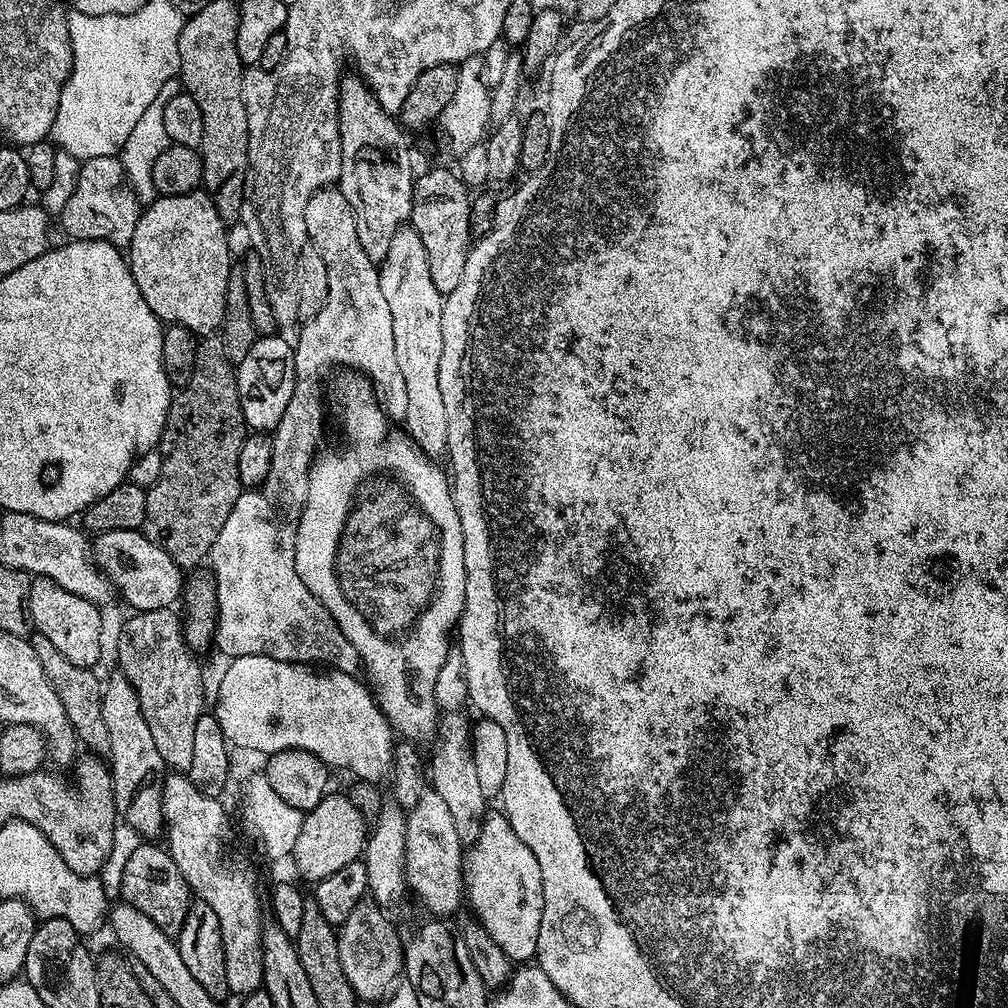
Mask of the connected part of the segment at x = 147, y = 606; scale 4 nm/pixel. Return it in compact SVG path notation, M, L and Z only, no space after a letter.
M110 530L99 533L91 541L92 559L107 576L113 589L136 612L146 610L162 610L172 608L181 599L186 583L185 573L150 538L146 538L140 530Z

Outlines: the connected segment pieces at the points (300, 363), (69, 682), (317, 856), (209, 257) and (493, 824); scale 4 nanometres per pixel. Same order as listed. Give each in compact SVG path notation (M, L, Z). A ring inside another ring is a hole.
M339 187L319 188L310 202L306 202L304 217L308 239L318 254L322 254L322 262L326 262L326 306L322 306L322 310L318 310L312 320L303 321L301 328L304 329L300 337L294 340L296 385L294 394L290 394L290 406L286 406L286 414L282 414L282 422L278 422L271 433L274 454L270 454L270 474L266 474L258 487L241 491L238 502L234 502L234 510L230 510L230 518L222 522L222 530L218 530L218 538L214 538L214 546L206 557L207 563L212 563L210 579L216 585L214 648L224 658L269 656L291 664L327 666L337 672L356 674L362 668L360 656L334 622L330 610L326 610L326 606L322 606L322 602L318 602L318 598L306 590L306 582L298 578L296 569L298 522L306 506L308 472L318 455L316 447L320 444L320 423L324 420L324 404L320 401L320 375L341 368L367 376L372 381L372 389L376 391L376 399L390 418L403 418L406 414L406 385L402 382L398 358L394 354L394 321L390 319L390 305L382 295L380 269L368 257L366 250L362 250L362 242L358 242L358 228L354 226L350 202L346 202Z
M33 631L30 636L30 639L32 641L32 645L34 646L34 654L38 654L38 662L42 662L42 674L46 674L46 678L50 682L50 686L54 686L54 694L58 694L58 698L62 702L62 706L64 707L64 709L66 710L66 714L70 718L70 726L72 727L72 729L74 731L76 731L77 741L79 741L79 743L81 745L83 745L83 747L85 744L85 746L88 747L85 749L87 749L87 751L89 753L95 754L101 758L107 757L108 751L110 750L110 734L106 730L106 722L102 718L102 706L100 705L100 694L102 691L101 677L99 677L99 678L96 677L95 675L97 673L95 671L93 671L93 669L91 669L91 668L83 668L82 666L74 666L74 662L69 662L69 660L67 660L67 658L65 658L65 656L63 656L62 654L58 654L58 650L54 650L54 645L52 643L50 643L48 641L48 639L46 639L46 637L44 637L44 635L42 633L40 633L38 631Z
M329 791L320 799L318 806L304 813L302 830L298 830L290 857L291 863L296 863L296 868L304 880L315 882L327 878L329 874L342 870L346 862L354 862L363 857L368 834L364 815L354 807L348 795L343 791Z
M204 190L173 196L157 195L141 211L138 226L134 226L134 238L126 249L126 259L134 274L134 282L138 282L138 290L142 290L142 298L146 298L146 306L150 306L165 325L182 326L197 338L213 335L223 325L226 282L234 267L227 231L229 229L218 214L211 195Z
M502 814L485 815L478 838L463 853L466 904L471 915L486 926L486 934L502 946L508 956L535 957L538 926L542 922L544 895L538 858L530 854L530 846L514 834L510 822Z

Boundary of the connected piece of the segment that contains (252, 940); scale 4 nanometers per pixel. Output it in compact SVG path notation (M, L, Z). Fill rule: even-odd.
M168 774L164 777L162 790L162 814L166 829L166 847L168 853L174 858L174 866L182 870L182 878L186 878L189 889L199 899L214 910L218 918L218 930L222 930L222 954L226 962L226 982L229 993L243 998L249 992L255 992L264 983L264 963L260 958L260 934L262 919L260 920L261 896L256 894L256 882L252 868L244 856L239 856L228 845L228 812L220 805L221 801L214 796L202 794L194 782L190 782L187 774Z

